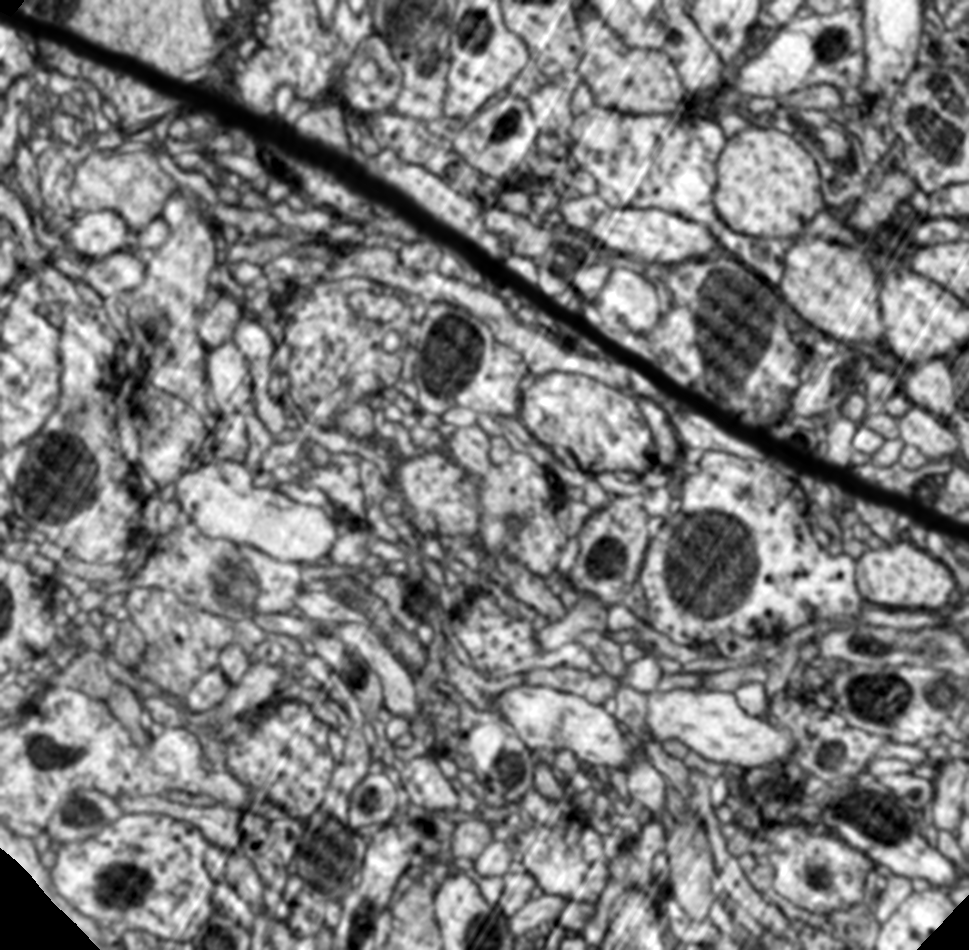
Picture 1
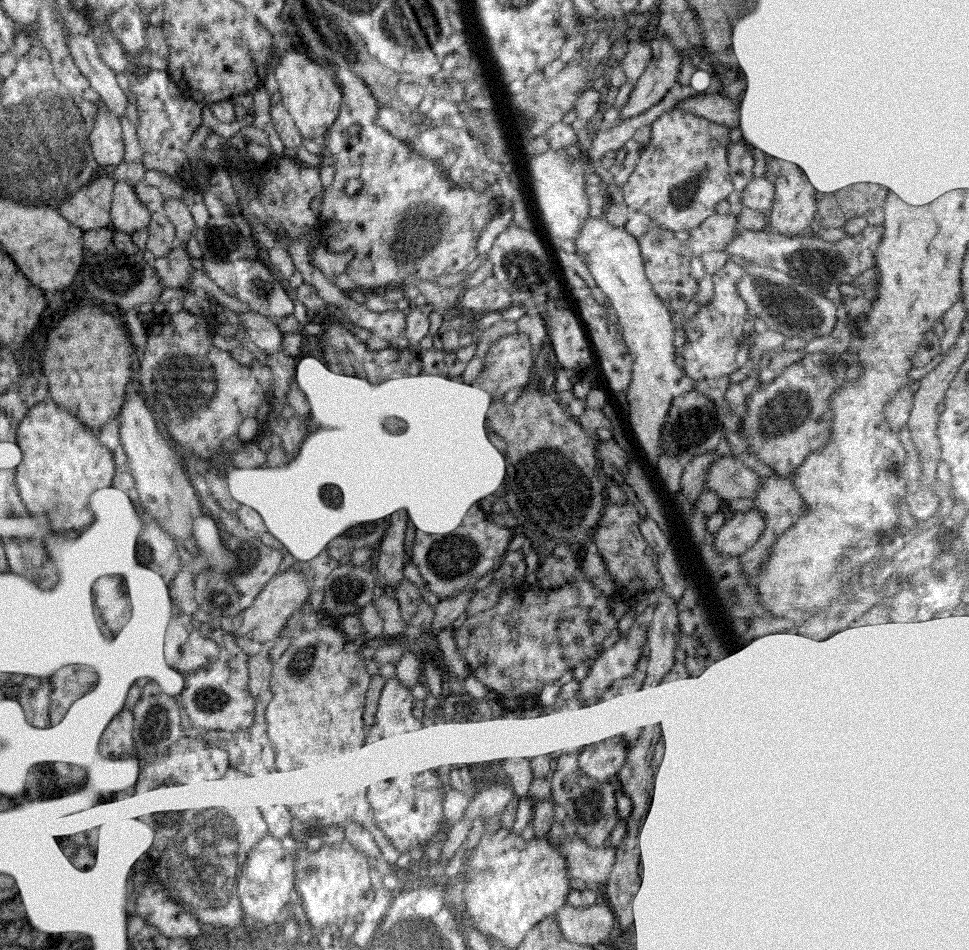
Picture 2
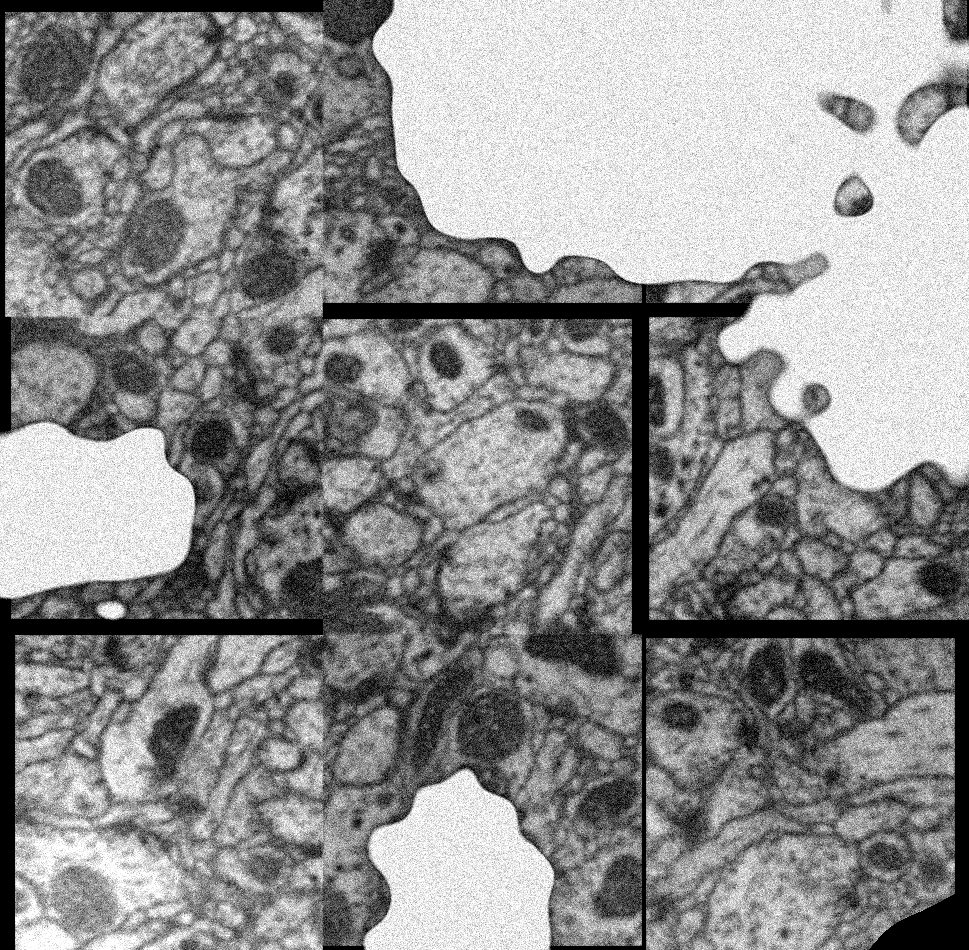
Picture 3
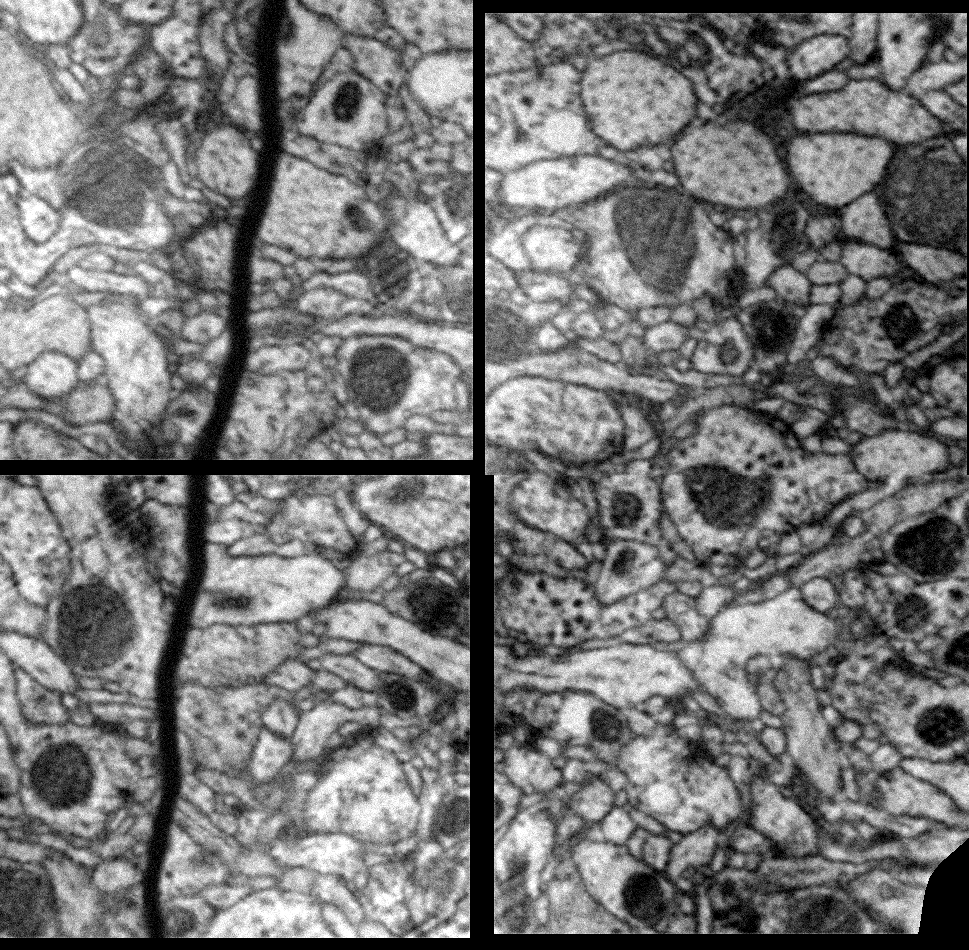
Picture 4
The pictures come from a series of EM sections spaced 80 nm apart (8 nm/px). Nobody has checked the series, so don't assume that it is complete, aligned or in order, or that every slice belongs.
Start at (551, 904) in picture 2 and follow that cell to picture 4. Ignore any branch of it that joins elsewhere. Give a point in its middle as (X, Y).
(138, 376)

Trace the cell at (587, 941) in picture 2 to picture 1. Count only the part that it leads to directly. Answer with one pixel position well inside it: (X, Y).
(102, 233)

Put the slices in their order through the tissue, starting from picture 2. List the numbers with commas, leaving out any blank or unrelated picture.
2, 3, 4, 1

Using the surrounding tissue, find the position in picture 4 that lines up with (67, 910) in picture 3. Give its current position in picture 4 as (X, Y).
(73, 621)

